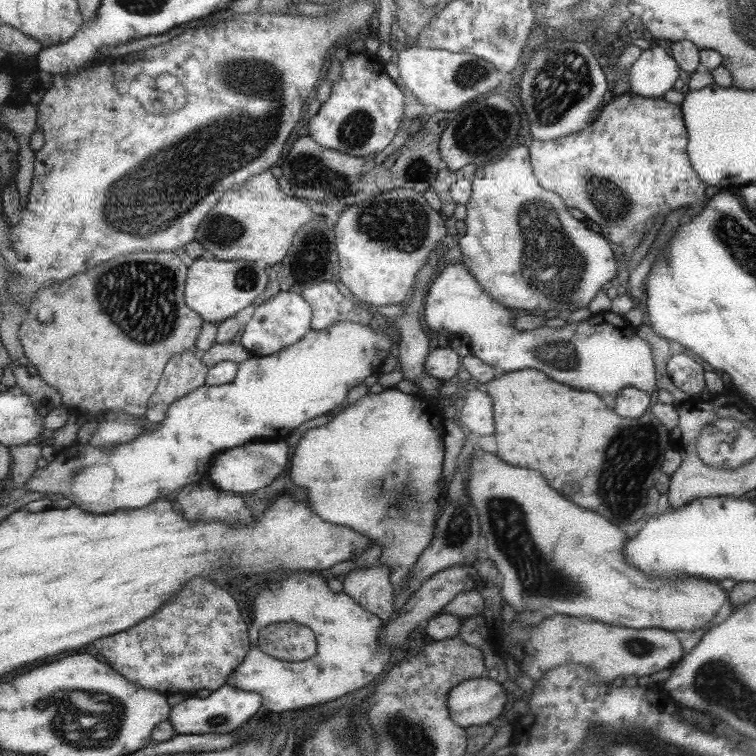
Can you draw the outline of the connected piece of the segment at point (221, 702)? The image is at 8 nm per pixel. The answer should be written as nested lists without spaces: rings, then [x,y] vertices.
[[[225,684],[225,688],[217,688],[205,698],[189,696],[171,706],[167,720],[174,733],[179,735],[227,734],[245,724],[259,710],[261,697],[255,692],[245,692]]]

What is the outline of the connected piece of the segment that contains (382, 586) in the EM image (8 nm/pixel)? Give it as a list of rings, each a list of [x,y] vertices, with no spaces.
[[[377,564],[349,571],[342,582],[342,591],[358,605],[380,617],[382,622],[394,614],[394,594],[387,567]]]

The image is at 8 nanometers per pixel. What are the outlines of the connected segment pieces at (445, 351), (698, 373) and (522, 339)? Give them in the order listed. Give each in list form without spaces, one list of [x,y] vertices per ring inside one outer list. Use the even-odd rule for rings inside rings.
[[[435,346],[424,360],[424,372],[439,381],[453,381],[461,370],[460,357],[451,347]]]
[[[683,352],[671,355],[666,363],[666,372],[673,386],[685,392],[689,399],[697,398],[697,394],[703,390],[705,371]]]
[[[449,262],[441,273],[433,280],[426,292],[425,324],[430,328],[433,337],[444,333],[449,337],[467,336],[469,338],[469,354],[481,359],[492,366],[498,373],[513,372],[520,369],[533,369],[553,376],[551,380],[561,380],[561,384],[573,384],[583,392],[597,392],[616,396],[623,387],[641,389],[647,394],[655,390],[655,376],[653,376],[653,360],[651,360],[651,346],[635,336],[635,330],[629,328],[629,323],[621,316],[611,312],[593,314],[588,320],[566,324],[561,328],[547,328],[545,326],[533,330],[521,330],[514,327],[514,318],[509,309],[497,304],[477,284],[477,280],[469,274],[462,262]]]

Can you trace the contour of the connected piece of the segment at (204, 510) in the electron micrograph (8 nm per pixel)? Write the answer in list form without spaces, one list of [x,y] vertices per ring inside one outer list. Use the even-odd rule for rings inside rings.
[[[207,478],[183,487],[179,494],[172,496],[171,500],[175,506],[181,508],[189,524],[199,522],[199,520],[201,522],[225,520],[225,522],[235,522],[235,524],[253,522],[241,495],[217,489]]]

